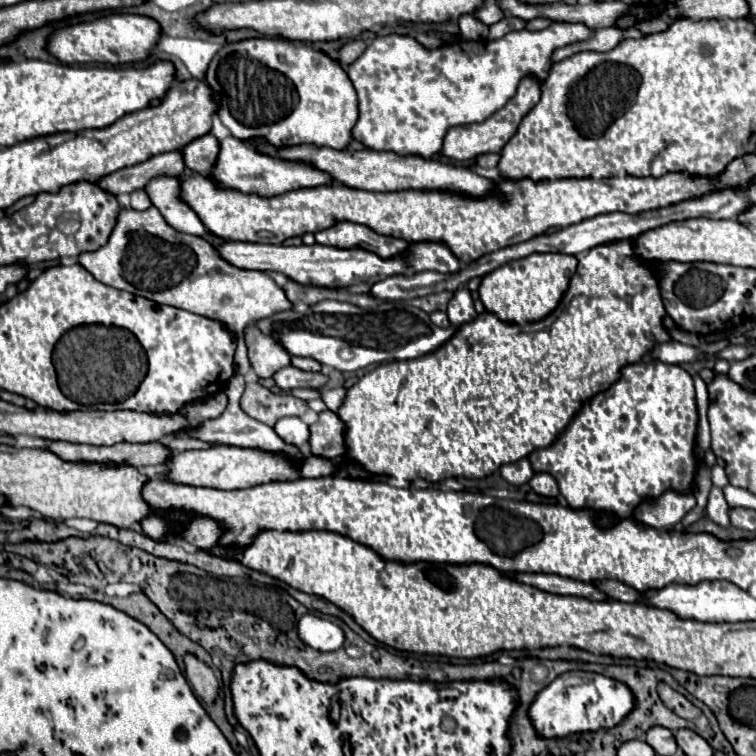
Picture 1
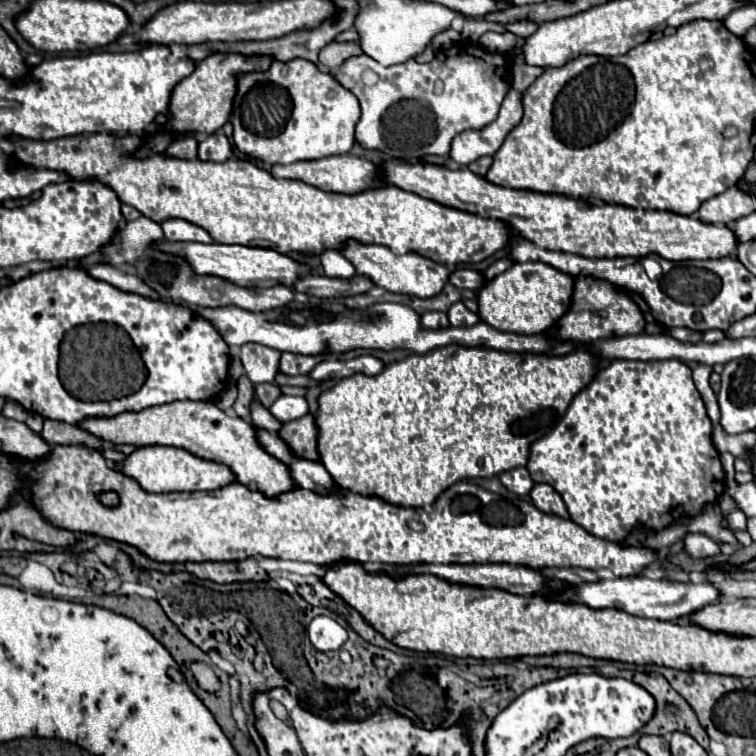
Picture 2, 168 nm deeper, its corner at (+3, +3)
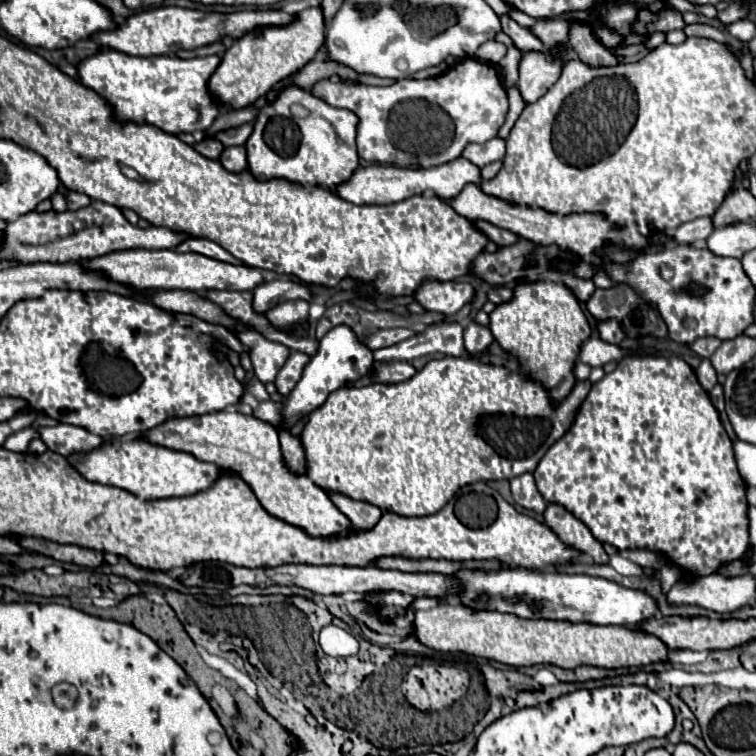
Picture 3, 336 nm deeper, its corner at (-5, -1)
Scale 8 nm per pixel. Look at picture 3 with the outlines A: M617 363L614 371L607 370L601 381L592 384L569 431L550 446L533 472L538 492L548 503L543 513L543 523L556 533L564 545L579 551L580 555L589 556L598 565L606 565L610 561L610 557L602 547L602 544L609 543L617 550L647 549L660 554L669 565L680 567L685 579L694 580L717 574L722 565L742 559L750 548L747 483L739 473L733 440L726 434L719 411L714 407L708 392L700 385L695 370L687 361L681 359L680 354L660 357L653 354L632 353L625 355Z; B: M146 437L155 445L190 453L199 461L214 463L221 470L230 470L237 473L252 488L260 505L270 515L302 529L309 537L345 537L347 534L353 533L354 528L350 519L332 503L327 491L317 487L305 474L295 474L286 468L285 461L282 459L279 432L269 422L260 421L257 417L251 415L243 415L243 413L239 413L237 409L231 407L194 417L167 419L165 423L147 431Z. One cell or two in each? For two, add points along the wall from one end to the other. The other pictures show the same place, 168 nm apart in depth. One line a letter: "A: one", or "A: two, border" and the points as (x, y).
A: two, border (548, 504), (555, 502), (563, 506), (602, 543)
B: one

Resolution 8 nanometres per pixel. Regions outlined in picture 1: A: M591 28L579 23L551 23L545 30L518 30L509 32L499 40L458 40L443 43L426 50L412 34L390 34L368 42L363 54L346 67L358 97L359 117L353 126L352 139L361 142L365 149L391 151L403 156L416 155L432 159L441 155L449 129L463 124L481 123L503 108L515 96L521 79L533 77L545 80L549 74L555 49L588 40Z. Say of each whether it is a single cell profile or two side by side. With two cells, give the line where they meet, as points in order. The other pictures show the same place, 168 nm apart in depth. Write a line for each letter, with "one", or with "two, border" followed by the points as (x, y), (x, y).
A: one

